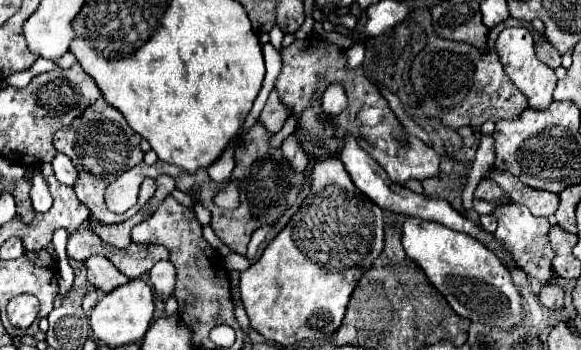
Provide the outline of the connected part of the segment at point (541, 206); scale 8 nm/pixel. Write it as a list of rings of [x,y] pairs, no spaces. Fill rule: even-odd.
[[[491,169],[483,179],[491,179],[495,181],[501,189],[505,189],[511,195],[513,203],[521,203],[525,207],[529,207],[529,211],[537,217],[549,217],[557,211],[557,203],[559,197],[555,193],[549,191],[541,191],[541,189],[533,189],[525,183],[521,183],[513,173],[509,171],[501,171],[501,169]]]

